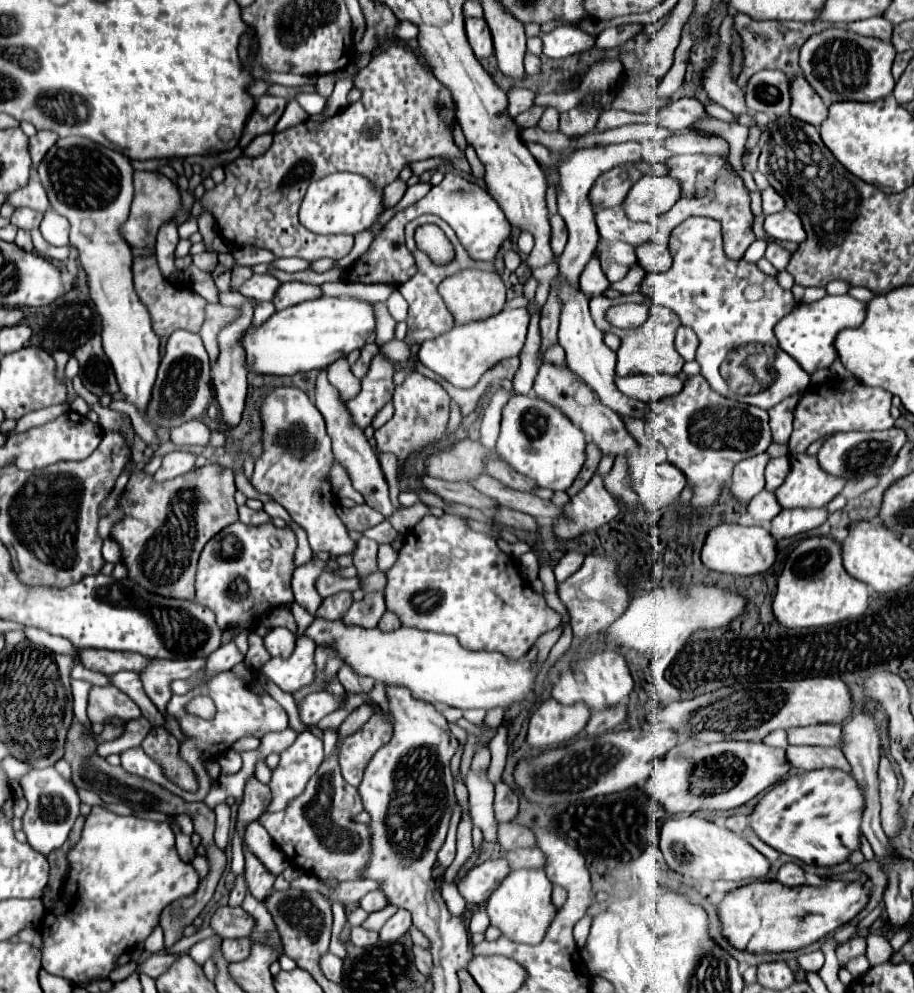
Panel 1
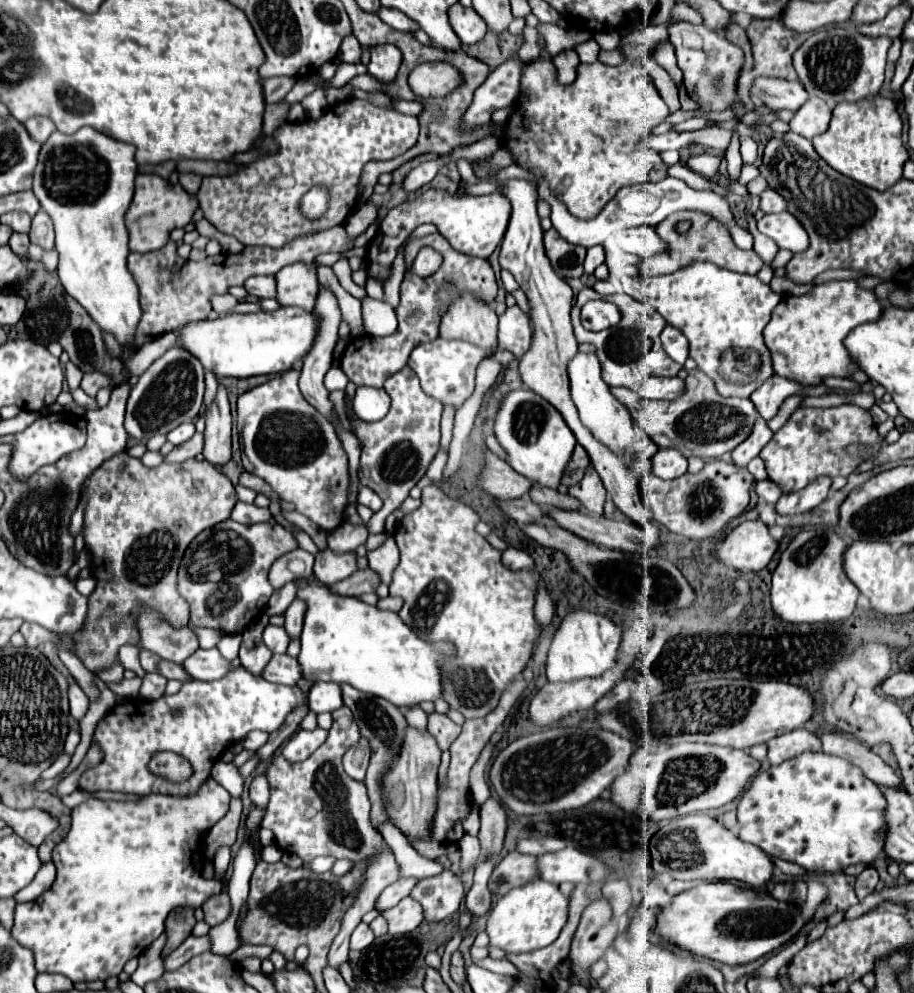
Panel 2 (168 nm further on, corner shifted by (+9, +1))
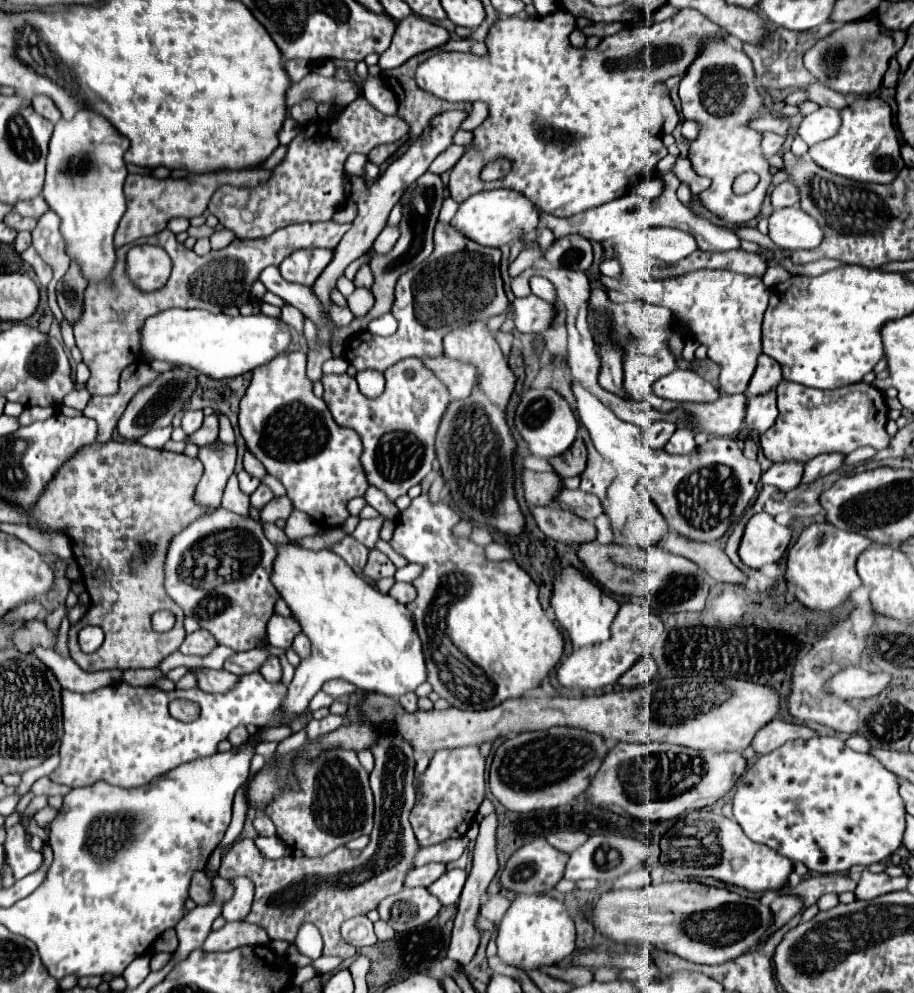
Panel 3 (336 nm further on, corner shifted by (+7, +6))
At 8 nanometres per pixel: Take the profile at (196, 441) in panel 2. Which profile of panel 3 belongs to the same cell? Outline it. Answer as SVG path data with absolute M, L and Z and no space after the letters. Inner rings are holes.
M212 413L204 419L204 425L194 433L190 435L190 439L198 445L198 447L204 447L206 443L214 443L218 439L218 417L220 413Z

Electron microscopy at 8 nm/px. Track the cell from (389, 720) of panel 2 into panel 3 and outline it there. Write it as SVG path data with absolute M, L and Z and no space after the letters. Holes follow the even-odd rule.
M370 693L360 701L360 711L366 723L374 723L382 727L384 735L370 749L376 765L370 773L370 787L376 799L376 815L374 815L374 831L372 839L362 849L360 857L352 857L346 847L336 847L324 857L282 857L276 861L264 859L256 849L252 839L236 841L230 851L224 855L220 865L220 877L248 877L254 887L254 903L246 921L256 923L268 931L270 939L286 939L294 943L296 931L302 923L314 923L324 939L324 955L352 957L356 947L348 945L340 935L340 925L356 915L366 915L370 909L376 909L378 903L398 893L404 887L404 879L412 869L412 857L420 849L414 831L410 827L408 815L416 801L414 791L414 757L412 747L392 733L394 723L394 705L396 701Z

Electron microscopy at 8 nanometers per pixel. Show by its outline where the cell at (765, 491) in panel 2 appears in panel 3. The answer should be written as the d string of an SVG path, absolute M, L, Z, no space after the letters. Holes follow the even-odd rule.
M796 461L772 463L772 467L766 473L762 473L762 483L774 485L780 491L790 491L790 489L798 487L798 483L802 481L802 471L804 471L804 465L800 465Z

